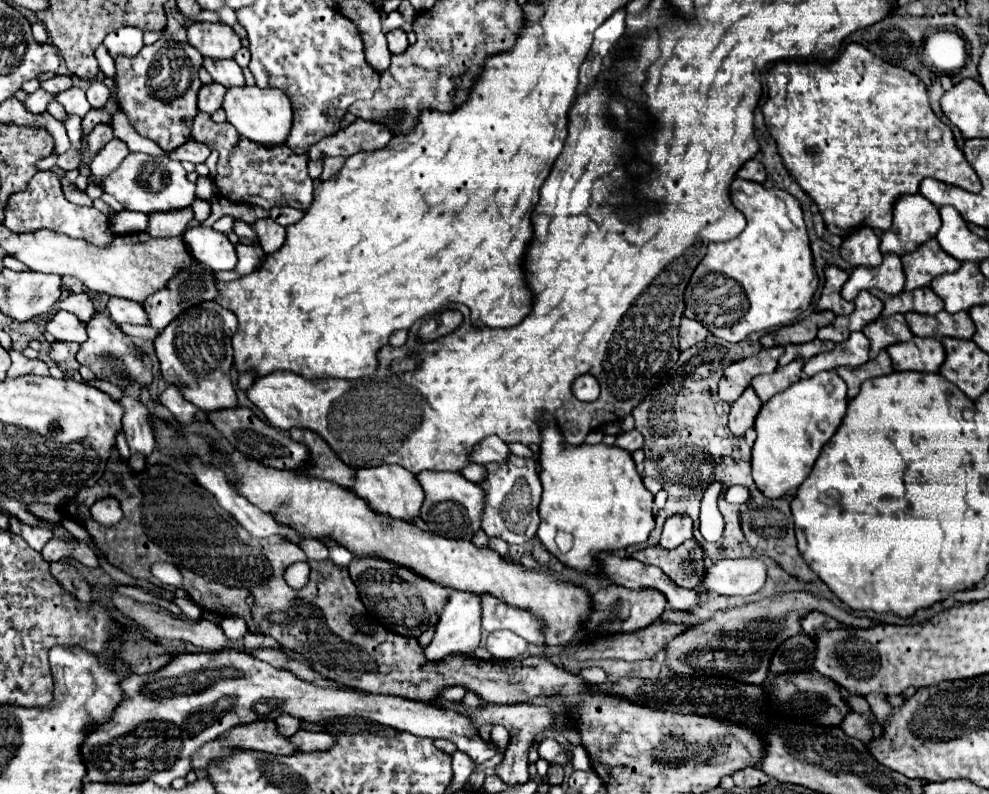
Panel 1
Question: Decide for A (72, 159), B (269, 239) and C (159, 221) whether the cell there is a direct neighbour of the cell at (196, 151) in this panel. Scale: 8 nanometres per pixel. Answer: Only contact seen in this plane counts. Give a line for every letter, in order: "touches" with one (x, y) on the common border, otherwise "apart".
A: apart
B: apart
C: apart

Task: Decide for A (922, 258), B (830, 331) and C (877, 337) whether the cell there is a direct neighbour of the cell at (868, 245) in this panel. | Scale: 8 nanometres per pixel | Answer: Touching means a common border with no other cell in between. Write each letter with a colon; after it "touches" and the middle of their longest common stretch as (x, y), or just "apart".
A: apart
B: apart
C: apart

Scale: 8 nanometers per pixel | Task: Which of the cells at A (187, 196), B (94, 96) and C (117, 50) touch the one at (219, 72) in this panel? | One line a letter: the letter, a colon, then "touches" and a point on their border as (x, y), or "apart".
A: apart
B: apart
C: apart

